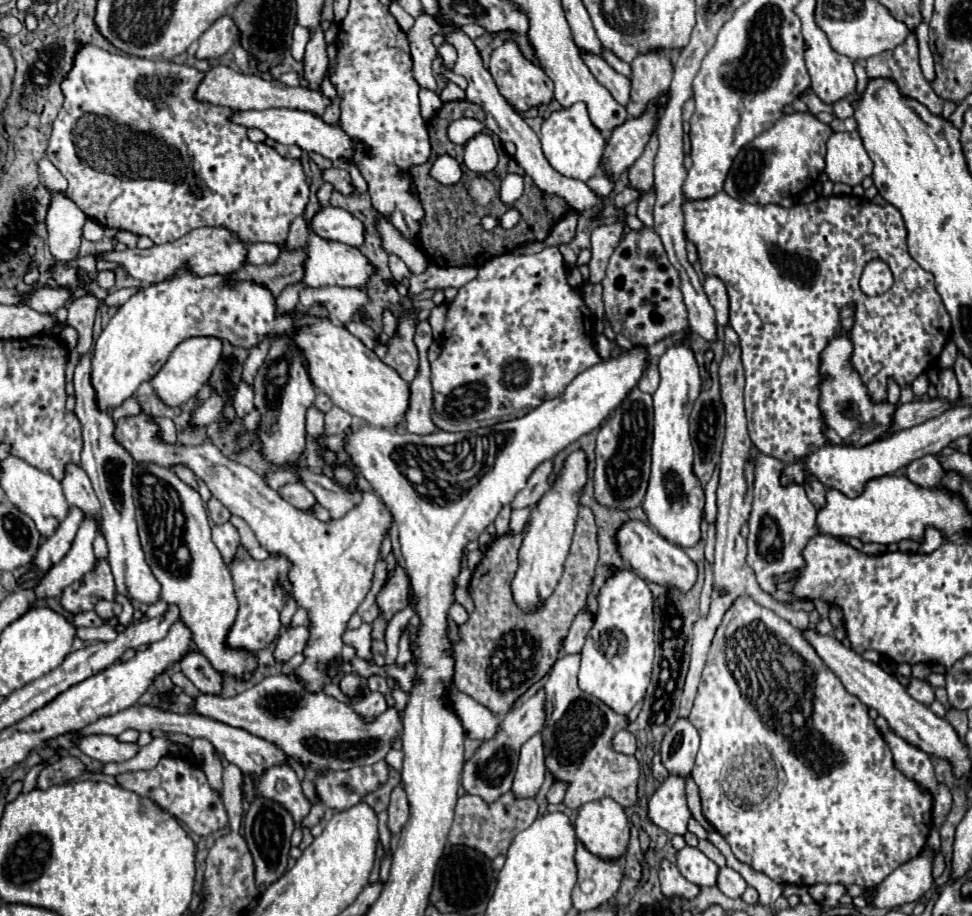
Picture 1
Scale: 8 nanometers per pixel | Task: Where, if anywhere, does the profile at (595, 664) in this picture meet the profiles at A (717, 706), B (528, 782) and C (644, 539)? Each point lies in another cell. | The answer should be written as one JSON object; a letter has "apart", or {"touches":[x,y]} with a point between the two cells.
{"A":"apart","B":"apart","C":{"touches":[637,574]}}

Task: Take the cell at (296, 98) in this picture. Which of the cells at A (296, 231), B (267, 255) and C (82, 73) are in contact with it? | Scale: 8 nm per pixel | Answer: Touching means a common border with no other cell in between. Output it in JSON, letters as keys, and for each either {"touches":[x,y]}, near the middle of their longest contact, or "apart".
{"A":"apart","B":"apart","C":{"touches":[207,102]}}

